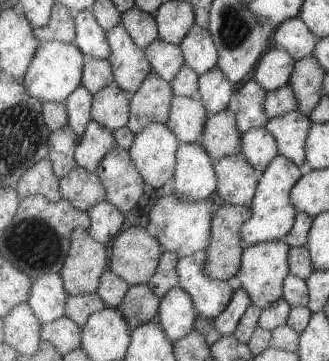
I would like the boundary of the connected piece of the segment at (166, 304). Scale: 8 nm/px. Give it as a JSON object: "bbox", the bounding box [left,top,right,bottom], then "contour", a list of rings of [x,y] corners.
{"bbox":[157,286,199,342],"contour":[[[178,286],[162,297],[157,320],[169,341],[177,342],[193,333],[195,319],[199,319],[199,311],[188,291]]]}

